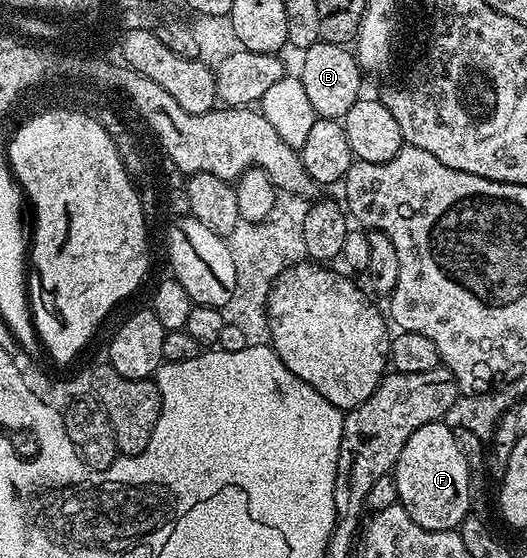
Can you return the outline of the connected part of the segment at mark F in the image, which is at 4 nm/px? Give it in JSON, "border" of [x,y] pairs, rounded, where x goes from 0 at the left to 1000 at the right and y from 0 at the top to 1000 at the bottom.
{"border":[[[841,754],[806,758],[776,780],[776,794],[761,801],[746,853],[755,903],[799,944],[814,952],[869,950],[871,941],[896,918],[894,848],[886,842],[886,819],[871,799],[865,771]]]}

